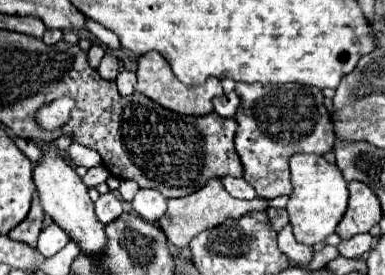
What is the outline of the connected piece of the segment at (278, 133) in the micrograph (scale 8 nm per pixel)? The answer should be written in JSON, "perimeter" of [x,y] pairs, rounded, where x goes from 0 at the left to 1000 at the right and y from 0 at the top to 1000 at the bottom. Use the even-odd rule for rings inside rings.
{"perimeter":[[[616,302],[610,338],[626,360],[626,382],[616,396],[610,440],[621,447],[616,491],[610,491],[610,542],[626,571],[636,636],[631,651],[662,680],[668,709],[683,724],[709,724],[725,709],[751,709],[761,695],[756,673],[756,622],[751,622],[751,578],[766,556],[818,556],[844,564],[865,542],[870,484],[860,418],[839,382],[839,331],[829,316],[803,309],[771,309],[771,302],[740,302],[740,309],[647,309],[647,302]]]}

